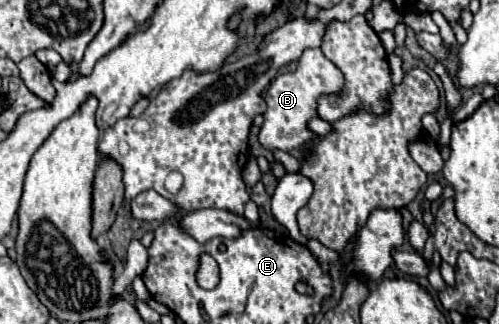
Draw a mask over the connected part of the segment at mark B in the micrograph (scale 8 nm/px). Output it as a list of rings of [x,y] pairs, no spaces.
[[[308,48],[298,60],[298,68],[290,74],[276,76],[268,90],[264,92],[266,112],[264,112],[264,124],[260,126],[260,144],[274,152],[284,150],[292,152],[304,144],[316,142],[316,134],[308,128],[308,122],[318,116],[318,100],[326,94],[338,94],[344,88],[344,76],[336,68],[334,62],[326,60],[320,48]]]

